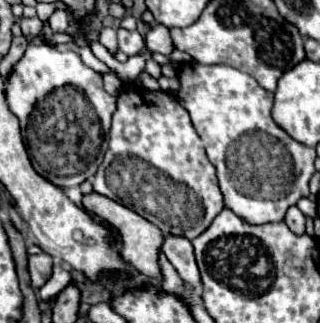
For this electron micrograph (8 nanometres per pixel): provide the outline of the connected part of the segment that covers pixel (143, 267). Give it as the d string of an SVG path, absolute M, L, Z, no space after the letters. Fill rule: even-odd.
M95 191L83 195L81 203L91 215L97 215L103 223L107 223L111 229L115 229L119 233L119 237L121 237L121 251L119 251L119 255L121 255L121 259L127 265L131 265L133 269L137 269L139 273L143 273L147 277L161 277L159 265L157 265L157 251L159 251L159 247L163 243L163 233L161 233L159 227L155 227L153 223L149 223L141 215L137 215L135 211L131 211L131 209L115 203L113 199L105 197L105 195L99 195Z

